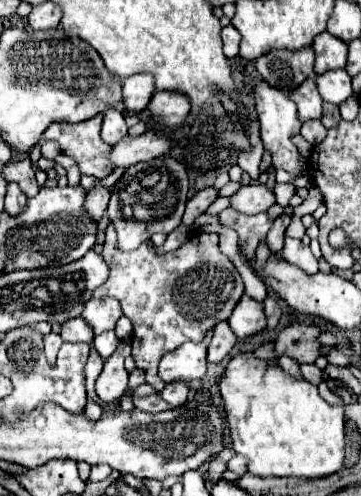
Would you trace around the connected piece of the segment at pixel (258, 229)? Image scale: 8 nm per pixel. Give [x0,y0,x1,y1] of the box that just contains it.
[218,208,272,258]

